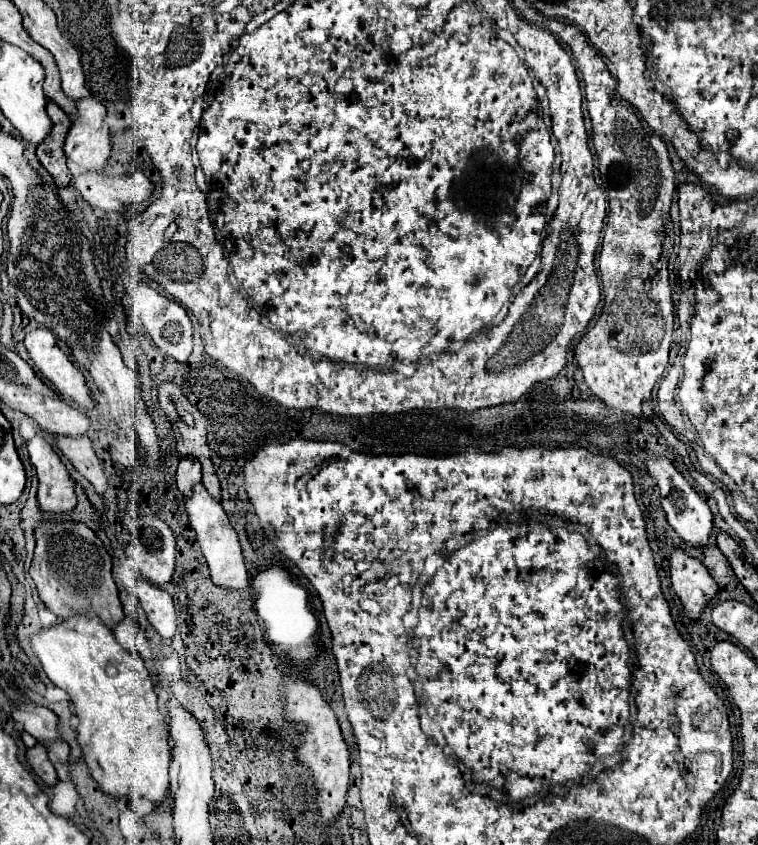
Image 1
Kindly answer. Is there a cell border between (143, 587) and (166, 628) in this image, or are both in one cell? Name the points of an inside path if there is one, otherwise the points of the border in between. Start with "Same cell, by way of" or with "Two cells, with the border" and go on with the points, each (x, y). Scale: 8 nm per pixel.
Same cell, by way of (145, 597), (159, 613)

